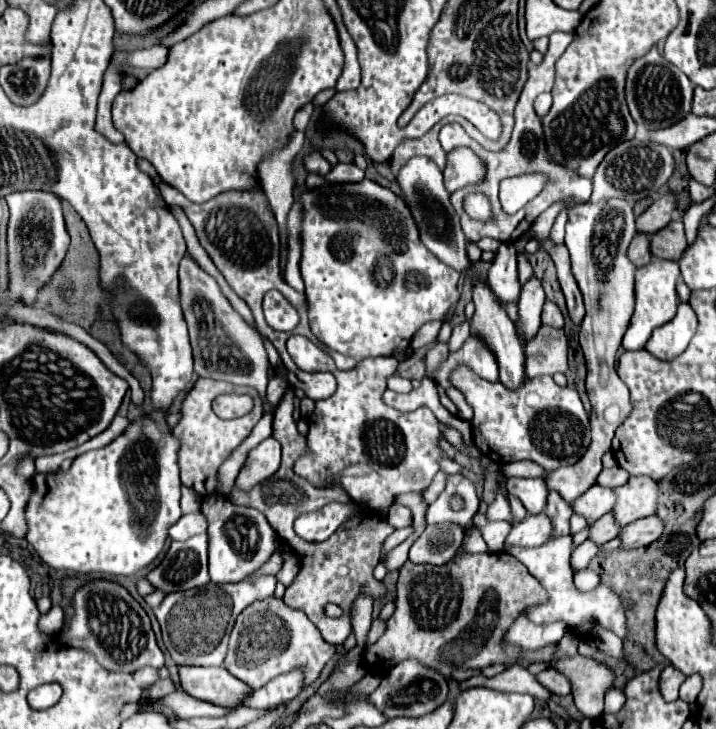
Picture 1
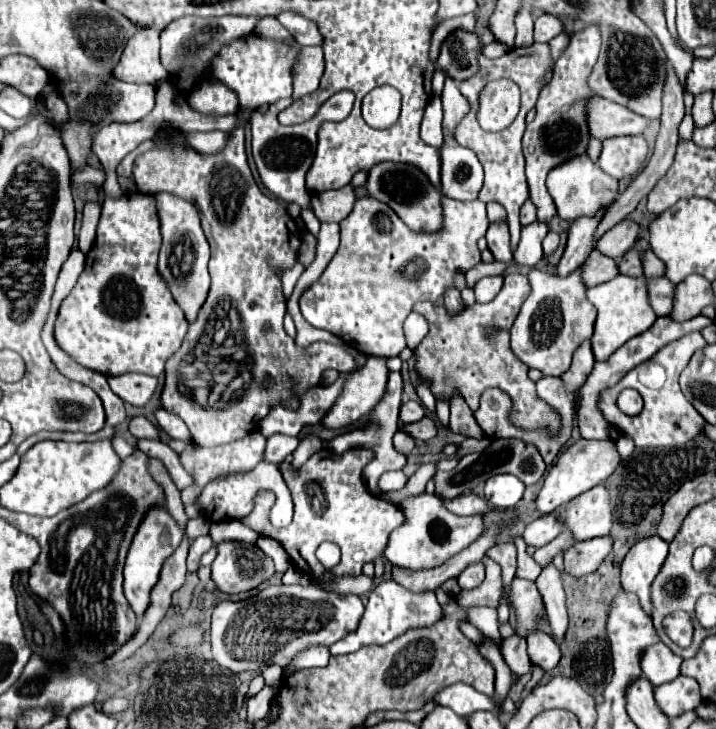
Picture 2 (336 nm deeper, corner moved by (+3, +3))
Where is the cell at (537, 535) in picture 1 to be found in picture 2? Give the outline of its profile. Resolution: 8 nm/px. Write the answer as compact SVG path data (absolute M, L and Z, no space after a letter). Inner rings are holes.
M579 439L575 441L563 455L559 455L557 463L553 465L553 469L549 471L543 489L535 501L535 509L541 515L547 515L551 511L555 511L561 505L567 505L573 497L589 491L591 487L603 483L609 479L609 475L613 475L613 471L619 465L619 453L615 449L613 439L607 441L587 441L587 439Z

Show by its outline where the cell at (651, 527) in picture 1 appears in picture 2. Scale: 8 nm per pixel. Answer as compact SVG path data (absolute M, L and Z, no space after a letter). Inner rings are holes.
M597 537L597 539L587 539L579 541L573 547L565 551L565 571L573 577L583 577L593 571L603 563L603 559L609 555L613 549L613 537Z

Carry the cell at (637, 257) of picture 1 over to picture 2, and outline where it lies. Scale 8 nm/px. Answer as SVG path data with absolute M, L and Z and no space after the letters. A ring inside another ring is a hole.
M599 251L589 253L587 261L583 263L583 281L587 287L595 287L599 283L605 283L617 275L619 275L617 261L613 257L601 255Z

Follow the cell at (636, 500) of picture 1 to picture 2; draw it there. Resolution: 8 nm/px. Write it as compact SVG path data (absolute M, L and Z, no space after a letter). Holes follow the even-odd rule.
M597 485L565 507L567 529L573 531L577 541L609 535L613 527L613 505L605 485Z

